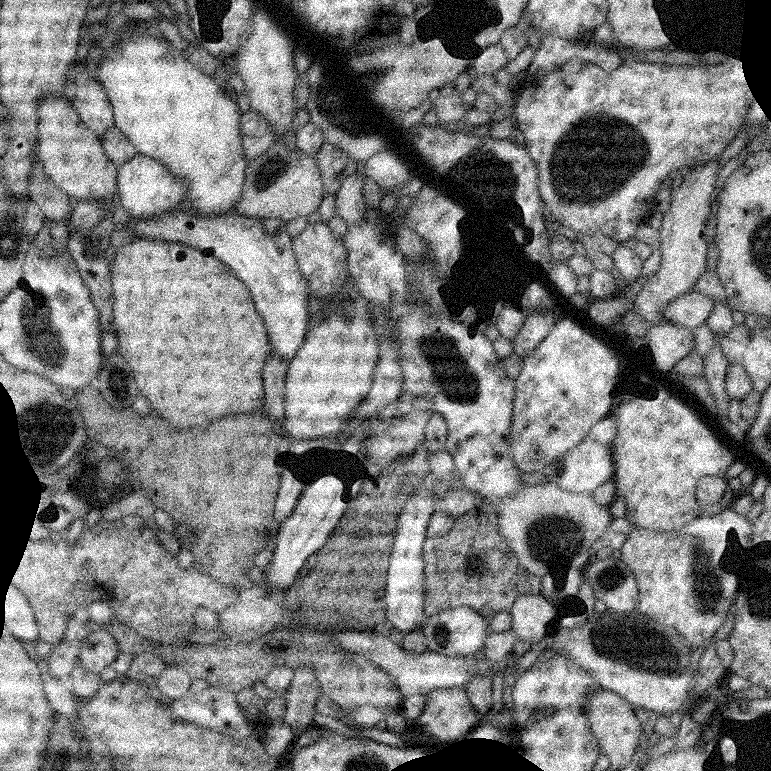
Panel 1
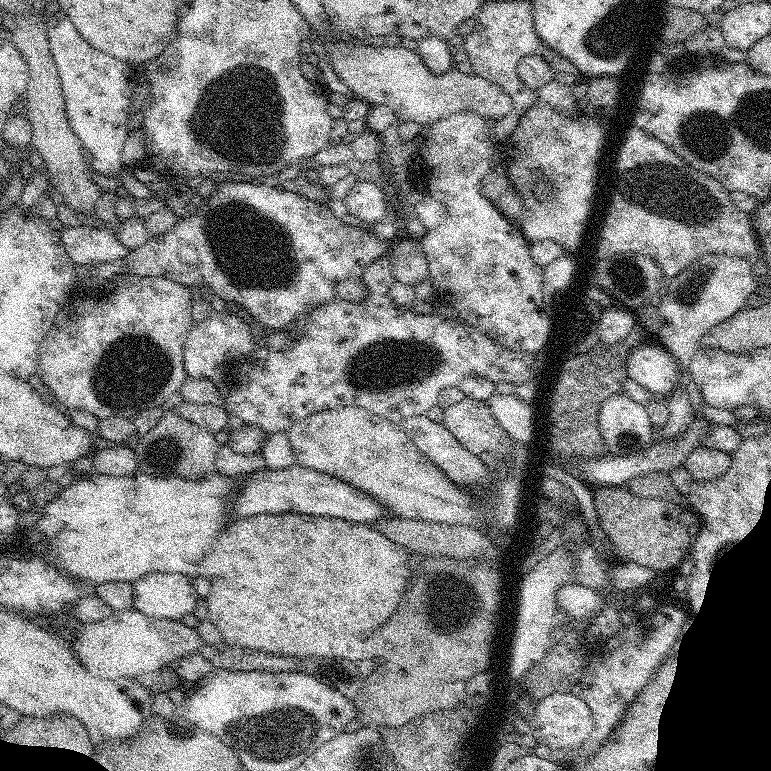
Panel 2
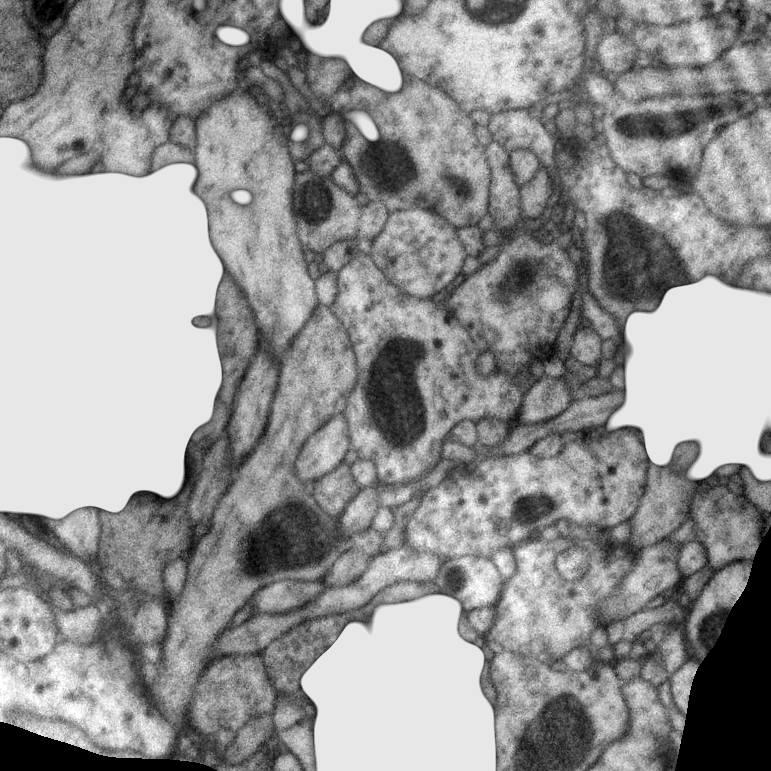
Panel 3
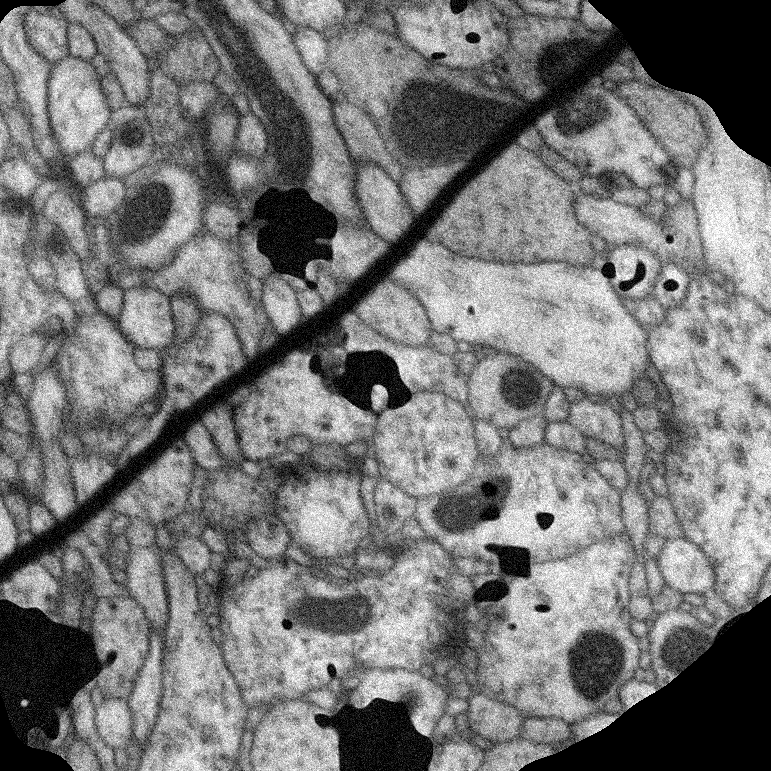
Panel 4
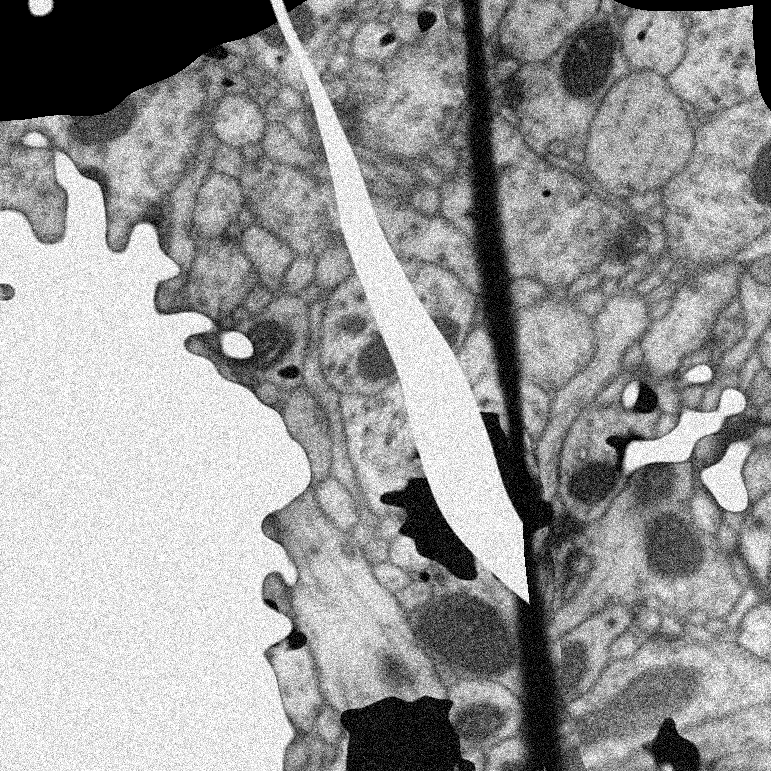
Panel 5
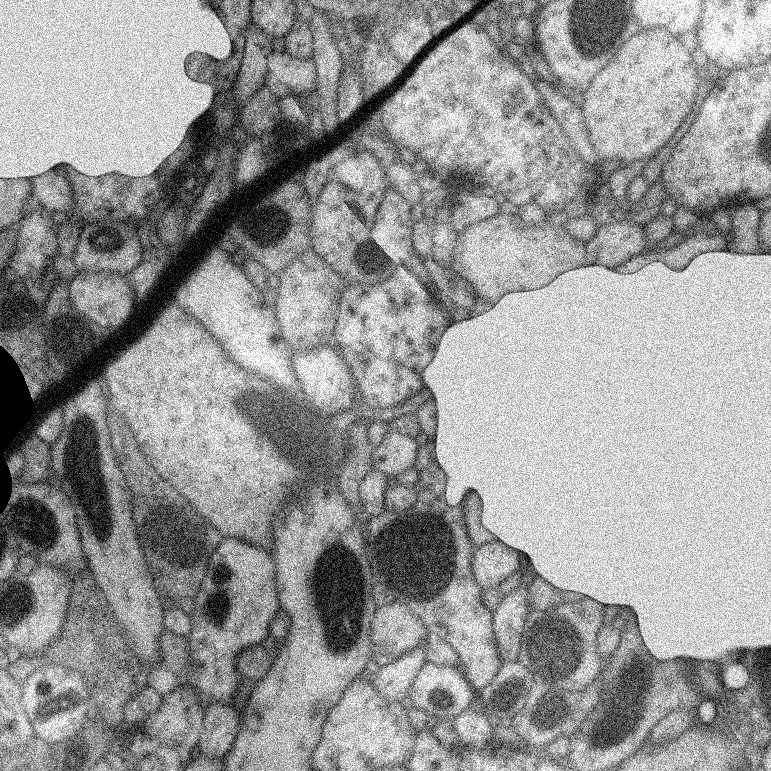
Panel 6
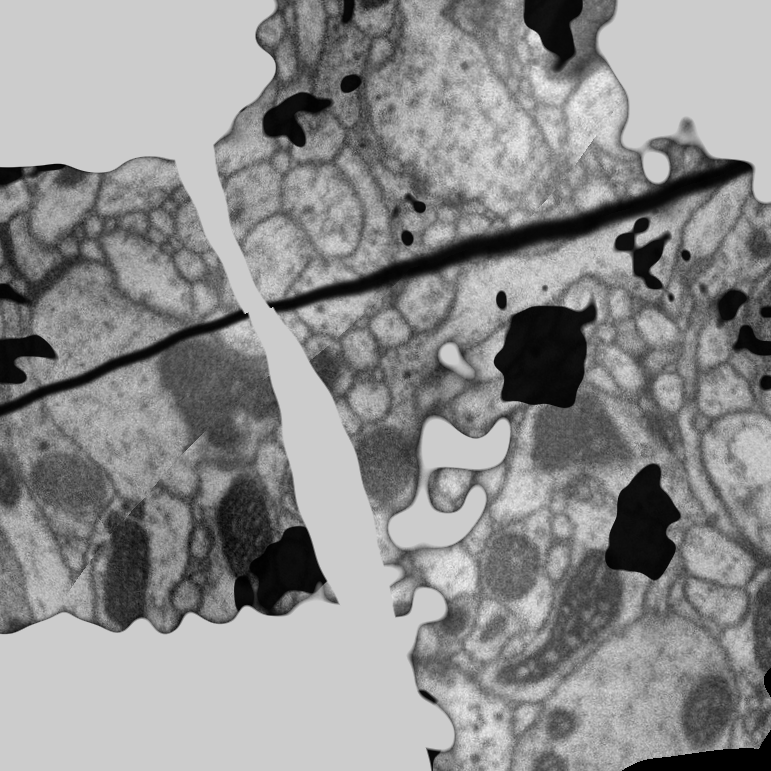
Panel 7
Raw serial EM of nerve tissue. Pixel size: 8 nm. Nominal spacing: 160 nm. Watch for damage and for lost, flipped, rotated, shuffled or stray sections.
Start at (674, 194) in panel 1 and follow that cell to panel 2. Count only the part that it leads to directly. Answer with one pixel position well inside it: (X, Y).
(398, 79)

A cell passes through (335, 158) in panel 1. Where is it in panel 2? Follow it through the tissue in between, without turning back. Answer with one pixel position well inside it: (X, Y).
(212, 418)

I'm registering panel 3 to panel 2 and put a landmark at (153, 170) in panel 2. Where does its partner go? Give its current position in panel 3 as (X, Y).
(595, 191)

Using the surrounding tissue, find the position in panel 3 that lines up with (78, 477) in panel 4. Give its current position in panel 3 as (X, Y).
(633, 556)

